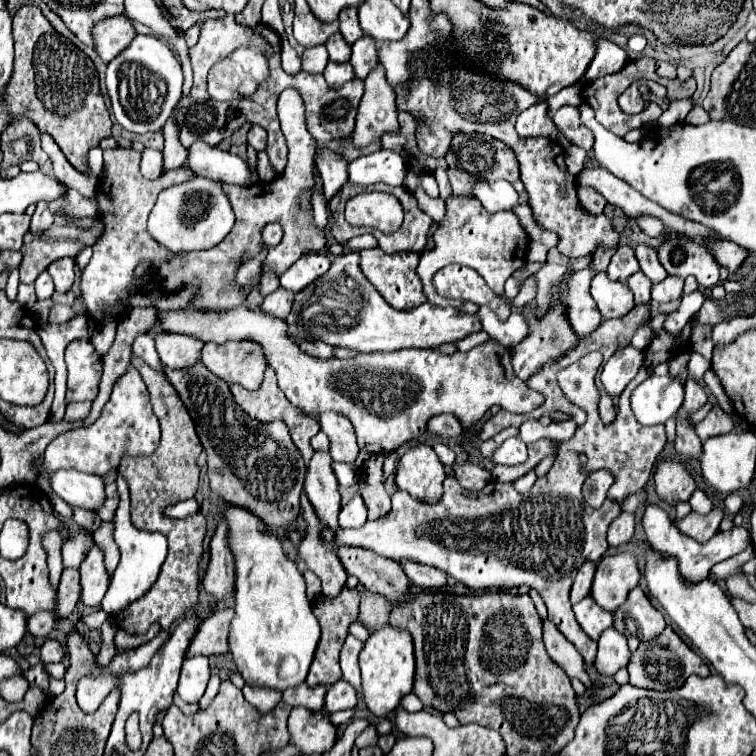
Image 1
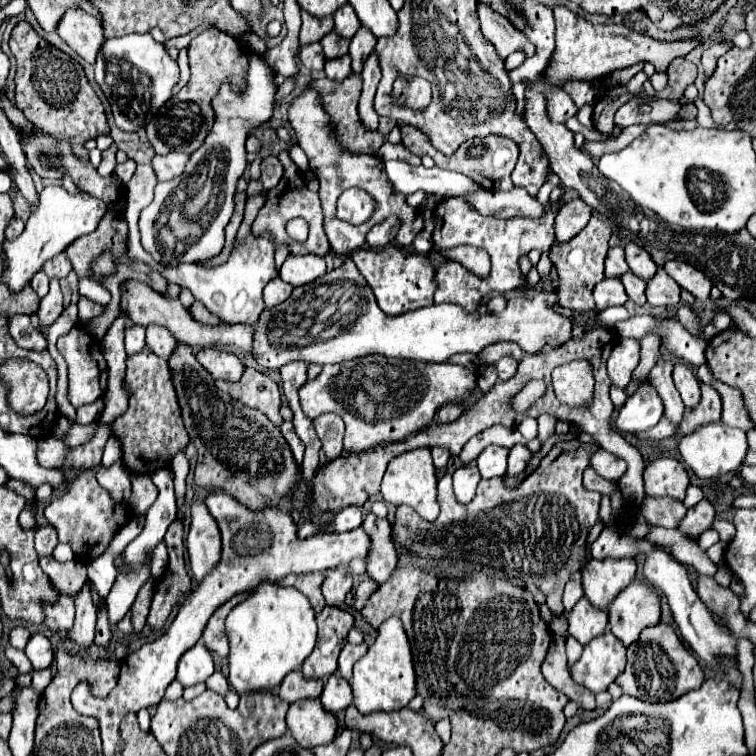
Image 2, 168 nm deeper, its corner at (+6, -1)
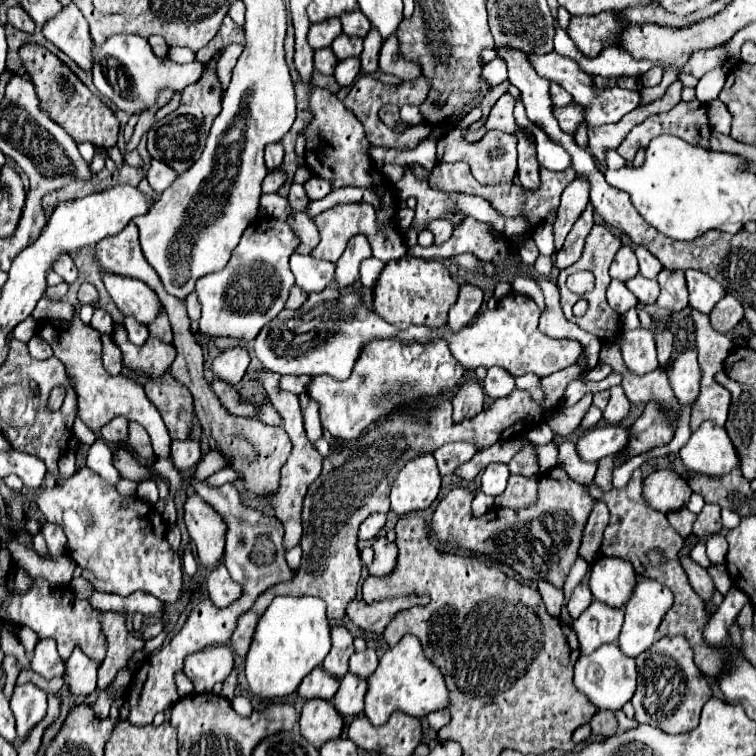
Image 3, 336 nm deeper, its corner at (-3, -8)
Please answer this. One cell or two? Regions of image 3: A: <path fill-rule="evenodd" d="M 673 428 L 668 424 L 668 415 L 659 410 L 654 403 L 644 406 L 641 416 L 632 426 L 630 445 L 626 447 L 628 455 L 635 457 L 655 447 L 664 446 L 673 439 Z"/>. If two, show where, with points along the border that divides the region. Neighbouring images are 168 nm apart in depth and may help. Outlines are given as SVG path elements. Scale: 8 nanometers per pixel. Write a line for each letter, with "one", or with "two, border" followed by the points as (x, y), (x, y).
A: one

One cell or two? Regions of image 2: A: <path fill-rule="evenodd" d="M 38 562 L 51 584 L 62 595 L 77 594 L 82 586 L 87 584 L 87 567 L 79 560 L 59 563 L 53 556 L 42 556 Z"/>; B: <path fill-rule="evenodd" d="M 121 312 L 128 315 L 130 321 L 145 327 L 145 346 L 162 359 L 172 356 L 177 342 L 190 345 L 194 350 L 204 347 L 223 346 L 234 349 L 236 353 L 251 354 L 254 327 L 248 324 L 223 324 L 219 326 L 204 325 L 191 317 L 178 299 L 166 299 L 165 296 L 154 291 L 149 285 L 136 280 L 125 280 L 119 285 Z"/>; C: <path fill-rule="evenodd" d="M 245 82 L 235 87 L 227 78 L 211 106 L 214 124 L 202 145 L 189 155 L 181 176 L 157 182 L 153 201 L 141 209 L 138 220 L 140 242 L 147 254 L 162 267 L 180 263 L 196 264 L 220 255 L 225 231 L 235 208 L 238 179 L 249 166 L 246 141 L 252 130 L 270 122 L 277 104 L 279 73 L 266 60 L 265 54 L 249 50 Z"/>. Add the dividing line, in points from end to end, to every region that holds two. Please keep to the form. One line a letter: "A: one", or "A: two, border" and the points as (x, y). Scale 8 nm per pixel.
A: one
B: two, border (145, 327), (152, 323), (163, 326), (176, 342)
C: one

